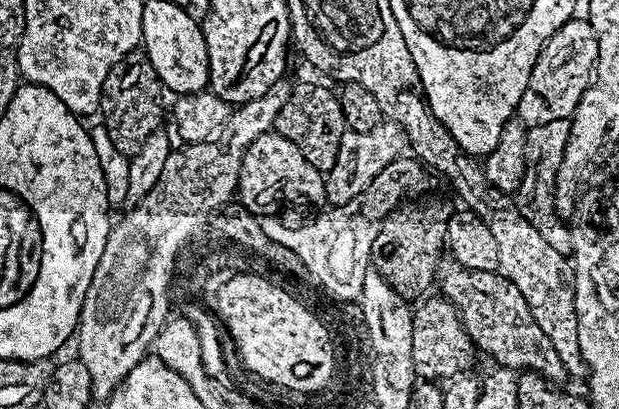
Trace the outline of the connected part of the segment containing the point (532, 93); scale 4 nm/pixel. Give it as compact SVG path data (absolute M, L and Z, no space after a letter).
M572 18L564 22L539 54L539 58L531 71L529 82L525 86L525 94L521 98L517 109L518 119L521 118L525 123L532 124L532 126L548 124L554 120L571 120L575 116L577 106L586 94L587 88L590 87L593 77L596 75L598 63L599 39L595 36L590 20Z

